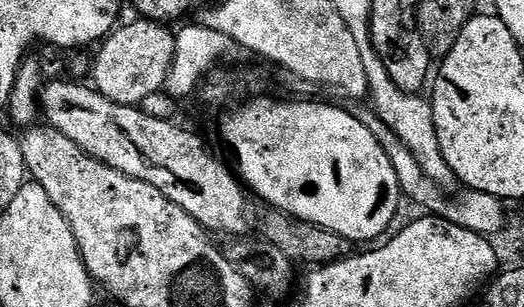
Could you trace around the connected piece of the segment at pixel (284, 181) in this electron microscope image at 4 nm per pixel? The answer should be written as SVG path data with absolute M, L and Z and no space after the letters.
M269 95L254 96L230 108L230 113L221 121L221 137L233 148L233 157L237 160L236 172L248 192L262 197L266 206L307 223L315 223L327 231L335 231L348 241L376 242L384 238L390 232L389 224L397 217L403 194L399 175L395 175L395 167L391 167L391 159L387 159L379 140L348 108L345 110L337 105L309 101L313 99L279 100L283 101L276 101Z

